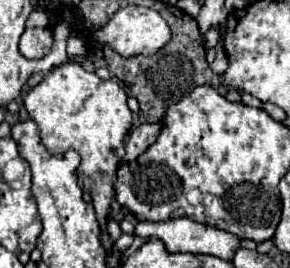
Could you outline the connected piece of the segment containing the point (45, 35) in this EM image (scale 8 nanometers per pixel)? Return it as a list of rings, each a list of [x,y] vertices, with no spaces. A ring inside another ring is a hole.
[[[26,29],[20,41],[20,53],[26,59],[42,59],[54,45],[54,33],[50,29]]]

